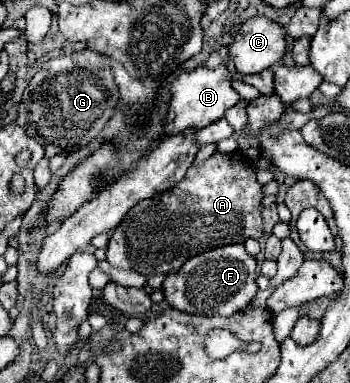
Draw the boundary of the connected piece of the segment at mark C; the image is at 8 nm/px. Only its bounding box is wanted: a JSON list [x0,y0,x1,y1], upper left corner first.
[229,18,285,76]

